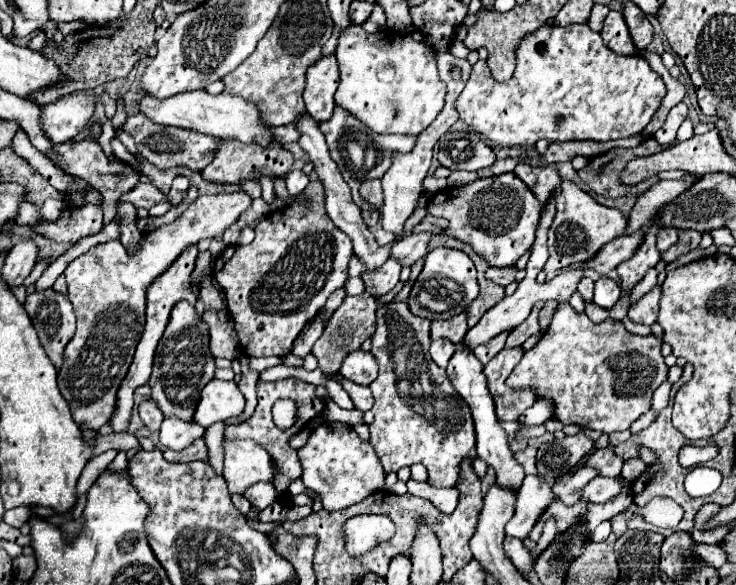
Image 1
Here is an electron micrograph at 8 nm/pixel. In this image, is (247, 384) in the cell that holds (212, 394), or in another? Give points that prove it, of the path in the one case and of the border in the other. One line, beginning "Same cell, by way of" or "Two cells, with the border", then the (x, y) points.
Two cells, with the border (227, 421), (227, 419), (233, 417), (240, 417), (245, 410), (246, 399), (244, 394), (242, 394), (242, 391), (240, 390), (238, 384)

